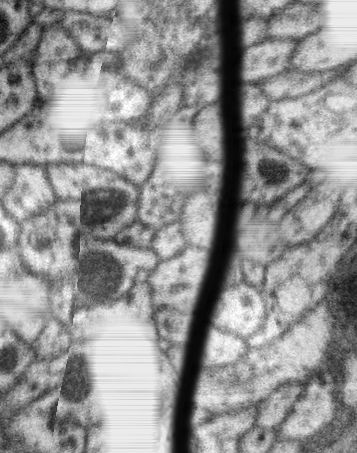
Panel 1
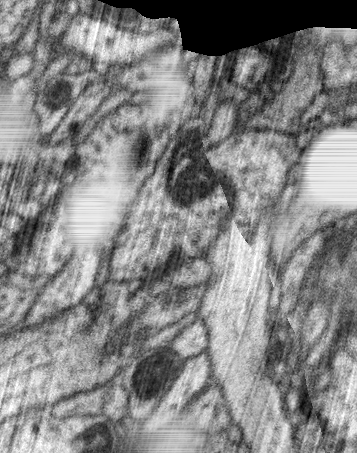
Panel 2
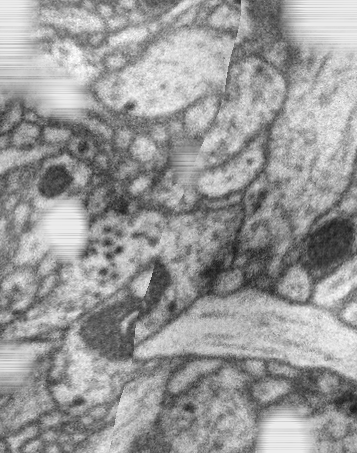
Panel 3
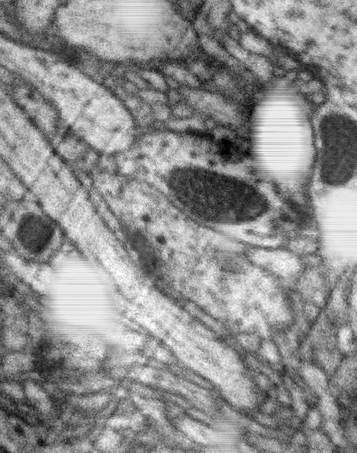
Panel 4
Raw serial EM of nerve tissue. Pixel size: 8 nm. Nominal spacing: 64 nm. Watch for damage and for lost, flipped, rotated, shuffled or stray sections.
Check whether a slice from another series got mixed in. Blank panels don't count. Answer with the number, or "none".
1

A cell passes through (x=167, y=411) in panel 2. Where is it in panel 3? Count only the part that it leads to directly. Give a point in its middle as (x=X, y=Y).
(x=356, y=272)

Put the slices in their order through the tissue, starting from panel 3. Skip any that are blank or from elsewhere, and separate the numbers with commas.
3, 2, 4

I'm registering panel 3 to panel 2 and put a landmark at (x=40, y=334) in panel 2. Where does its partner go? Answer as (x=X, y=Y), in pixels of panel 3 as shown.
(x=293, y=128)

